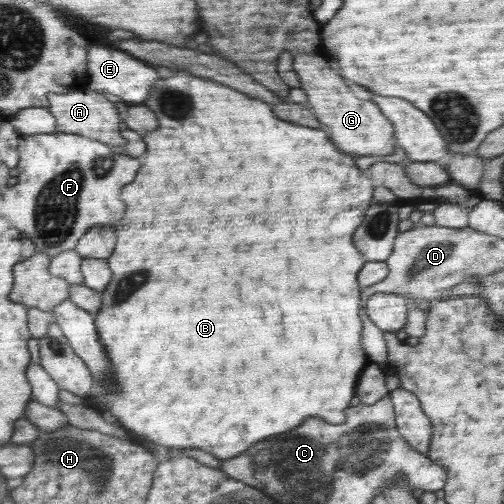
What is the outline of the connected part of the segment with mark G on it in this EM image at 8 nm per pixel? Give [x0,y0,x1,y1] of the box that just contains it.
[292,51,398,157]

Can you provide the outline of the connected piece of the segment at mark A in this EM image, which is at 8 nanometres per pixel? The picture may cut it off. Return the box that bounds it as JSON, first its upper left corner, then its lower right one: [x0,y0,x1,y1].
[47,87,126,147]

